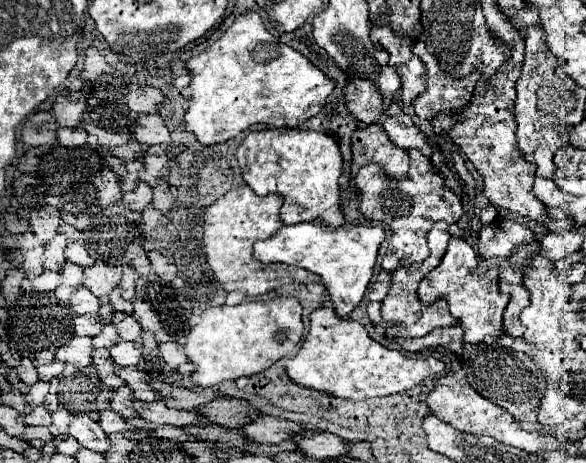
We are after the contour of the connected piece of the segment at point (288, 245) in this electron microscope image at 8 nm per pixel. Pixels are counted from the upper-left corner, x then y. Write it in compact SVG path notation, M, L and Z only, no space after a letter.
M315 220L283 226L273 238L257 242L253 252L255 258L265 264L285 262L319 274L323 278L323 286L329 290L335 312L339 316L345 316L365 296L383 238L385 230L381 226L339 226L329 230L327 226Z

